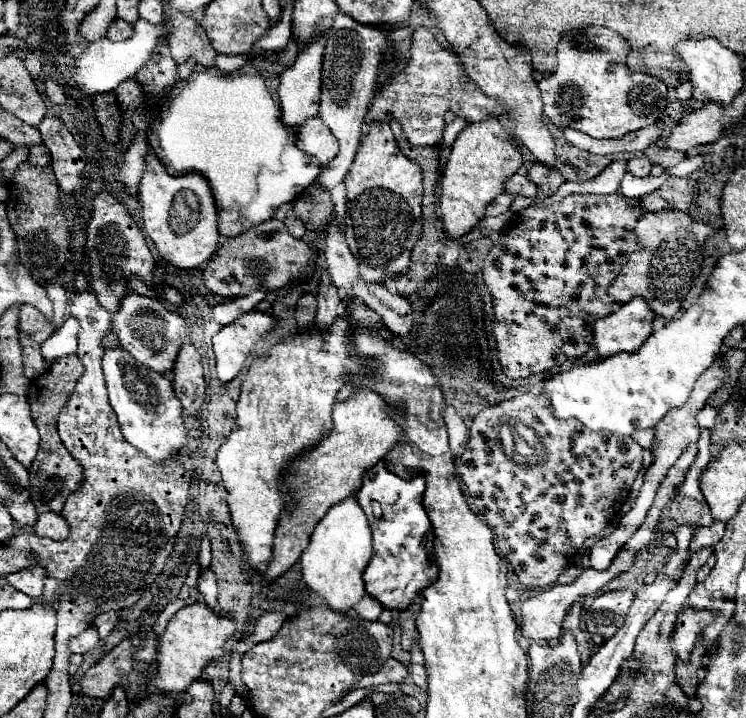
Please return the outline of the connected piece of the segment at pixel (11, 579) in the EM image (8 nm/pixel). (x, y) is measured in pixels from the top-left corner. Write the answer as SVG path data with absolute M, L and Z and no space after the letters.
M32 566L28 570L20 570L20 572L14 572L14 574L8 574L6 576L8 584L14 586L16 590L20 592L26 592L28 596L32 596L34 600L40 598L40 592L44 588L44 570L40 566Z

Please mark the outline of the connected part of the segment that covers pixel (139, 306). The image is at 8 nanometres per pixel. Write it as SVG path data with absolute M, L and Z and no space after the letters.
M128 292L120 300L120 308L112 318L112 332L118 336L120 346L126 348L138 362L158 374L168 374L182 346L182 338L186 336L186 322L178 314L166 310L162 302Z

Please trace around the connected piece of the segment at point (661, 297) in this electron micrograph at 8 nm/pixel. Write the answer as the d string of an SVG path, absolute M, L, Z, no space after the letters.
M662 210L648 212L636 224L636 236L640 240L640 250L632 252L628 262L622 266L620 274L614 278L608 294L624 304L634 296L650 302L654 312L664 318L674 318L682 308L682 302L694 282L698 280L704 264L704 244L706 238L714 234L714 228L702 222L694 222L686 212Z

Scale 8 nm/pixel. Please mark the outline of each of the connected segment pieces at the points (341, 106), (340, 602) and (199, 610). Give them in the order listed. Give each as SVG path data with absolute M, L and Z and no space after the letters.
M336 12L334 26L328 32L326 56L324 56L324 80L322 80L322 98L320 98L320 118L330 126L332 134L340 142L338 156L322 166L322 174L318 176L316 186L322 190L332 190L336 184L344 182L354 154L360 146L360 128L366 116L366 108L374 98L374 84L380 70L380 50L386 44L386 32L376 30L372 26L362 26L352 20L350 14Z
M348 496L340 504L334 504L328 514L318 522L310 546L304 550L300 558L302 578L310 590L320 594L328 606L336 612L348 612L358 604L364 590L364 568L372 558L372 532L366 520L364 510L356 502L354 496Z
M202 602L178 610L158 640L158 668L154 676L154 686L162 694L184 692L194 680L200 678L208 662L224 656L224 644L234 636L234 630L236 624L230 616L218 616Z

